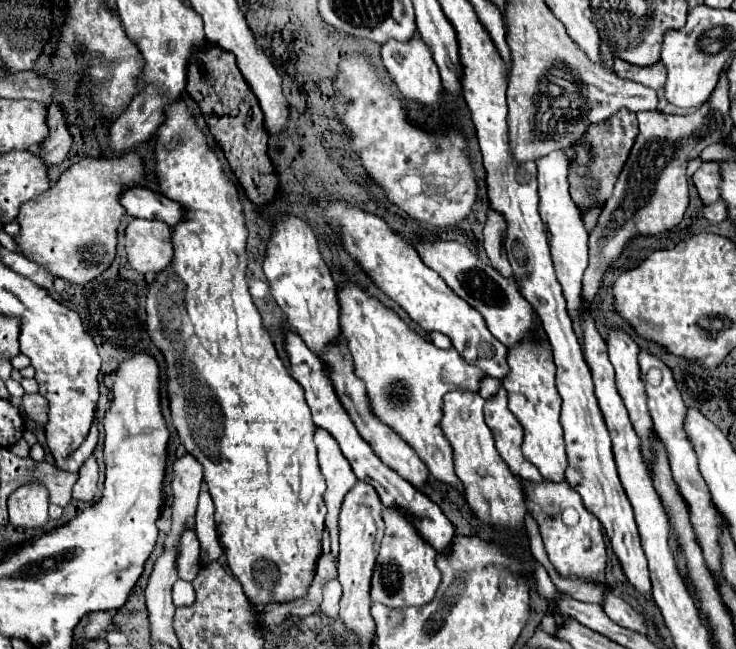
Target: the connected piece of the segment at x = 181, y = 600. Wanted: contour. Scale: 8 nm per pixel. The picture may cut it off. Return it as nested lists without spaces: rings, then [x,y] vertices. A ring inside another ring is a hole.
[[[178,579],[178,581],[172,585],[172,599],[174,599],[174,605],[176,605],[176,607],[192,605],[192,603],[196,601],[194,587],[192,587],[188,581]]]

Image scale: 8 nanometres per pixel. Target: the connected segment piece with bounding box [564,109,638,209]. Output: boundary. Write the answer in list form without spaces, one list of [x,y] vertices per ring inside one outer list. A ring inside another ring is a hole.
[[[620,109],[620,113],[614,113],[608,117],[608,121],[590,127],[588,129],[588,149],[596,153],[596,161],[588,165],[588,171],[584,171],[584,165],[572,165],[572,147],[568,147],[564,153],[568,153],[568,183],[570,183],[570,197],[578,205],[578,209],[584,209],[584,205],[604,205],[612,197],[614,183],[630,155],[630,149],[638,135],[638,121],[636,113],[628,113],[628,109]]]

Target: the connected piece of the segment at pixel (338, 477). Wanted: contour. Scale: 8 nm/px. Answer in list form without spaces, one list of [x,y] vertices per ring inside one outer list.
[[[318,429],[314,435],[314,443],[318,449],[318,465],[320,471],[326,479],[326,493],[324,493],[324,503],[328,507],[326,515],[326,525],[330,529],[330,539],[332,539],[332,553],[338,555],[338,513],[344,495],[354,487],[358,481],[356,475],[352,473],[352,467],[348,459],[342,455],[336,439],[324,431]]]

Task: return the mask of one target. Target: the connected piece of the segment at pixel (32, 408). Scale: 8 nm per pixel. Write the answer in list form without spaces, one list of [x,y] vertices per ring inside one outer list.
[[[26,393],[22,397],[22,409],[32,421],[46,425],[46,421],[48,421],[48,401],[40,393],[34,393],[34,395]]]

